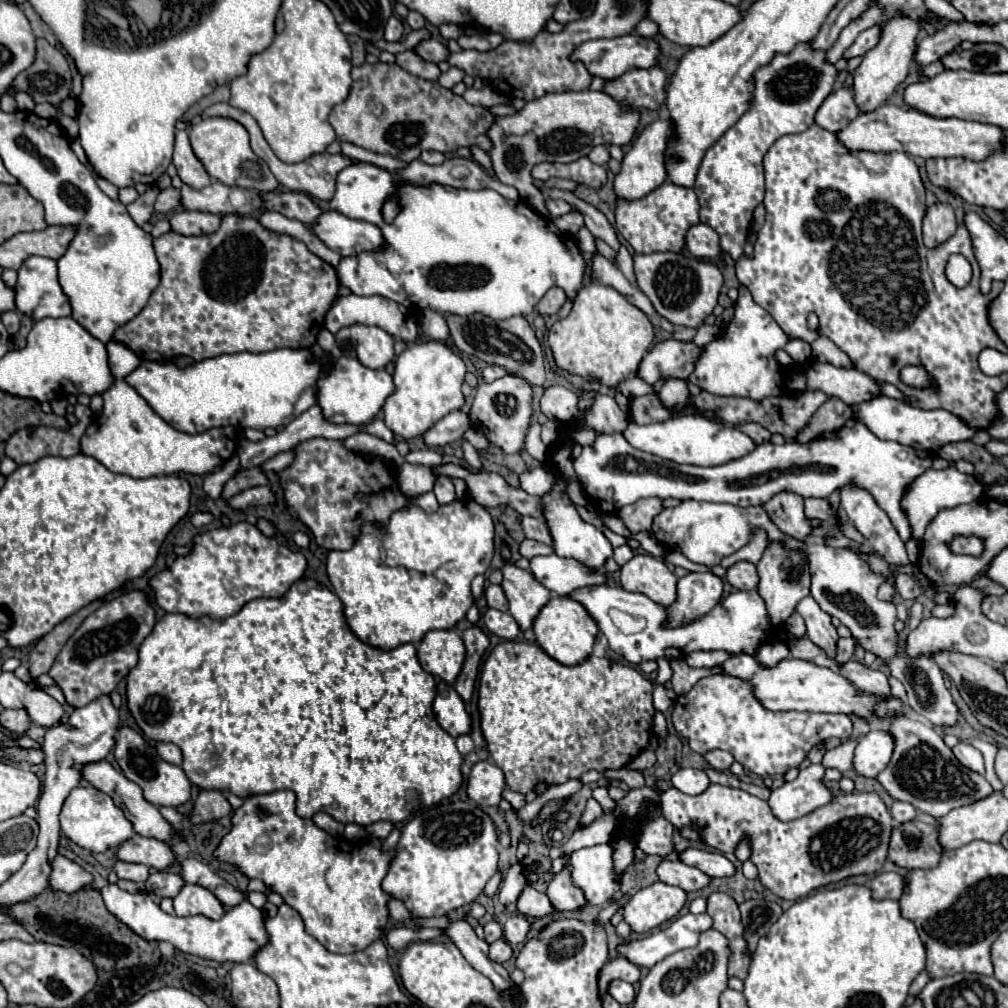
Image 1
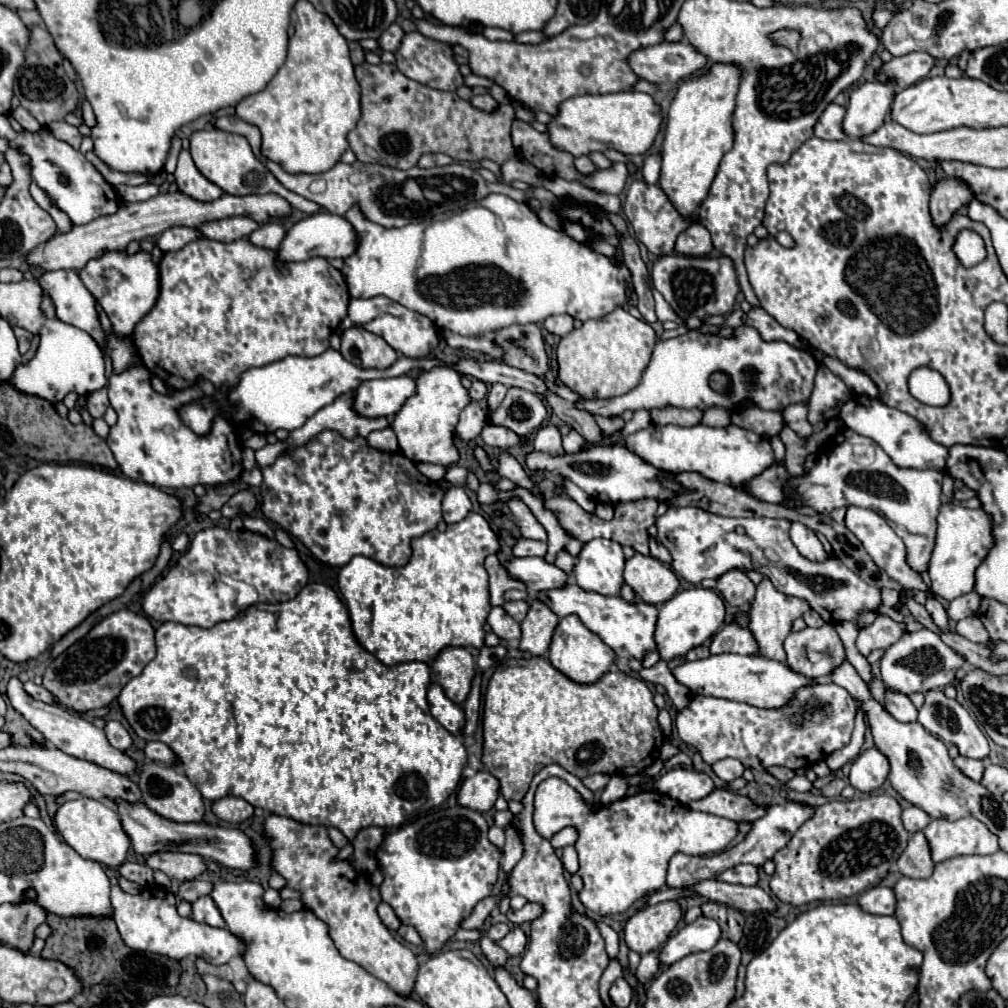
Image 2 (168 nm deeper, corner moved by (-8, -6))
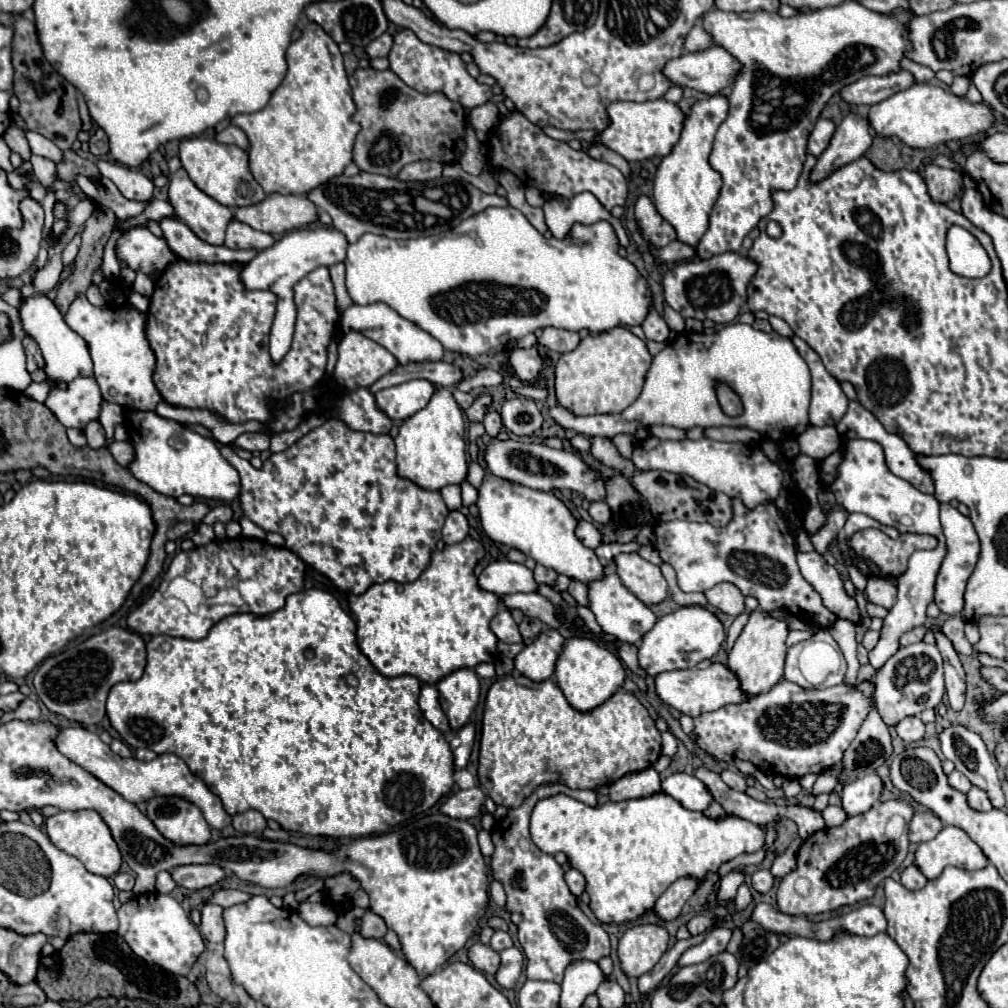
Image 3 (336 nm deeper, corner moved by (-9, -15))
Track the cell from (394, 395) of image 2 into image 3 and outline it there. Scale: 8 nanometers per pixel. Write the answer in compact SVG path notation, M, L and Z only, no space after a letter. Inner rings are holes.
M409 380L407 384L383 388L375 394L375 404L391 420L405 420L427 406L435 386L427 380Z

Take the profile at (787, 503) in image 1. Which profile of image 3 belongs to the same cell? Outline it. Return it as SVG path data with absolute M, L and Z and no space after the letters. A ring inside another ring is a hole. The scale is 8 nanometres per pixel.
M797 552L797 562L803 578L821 594L823 604L831 608L839 618L849 618L853 622L859 620L857 602L845 594L839 572L827 564L823 554L819 552Z

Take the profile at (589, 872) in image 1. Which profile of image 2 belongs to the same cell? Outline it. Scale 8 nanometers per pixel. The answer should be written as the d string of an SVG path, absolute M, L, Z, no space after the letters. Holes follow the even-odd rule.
M550 777L542 781L536 789L534 795L534 827L544 839L552 839L558 831L564 827L574 827L578 831L578 839L574 843L578 859L580 859L580 871L578 875L584 881L584 889L580 891L580 901L584 903L586 909L598 913L598 915L614 915L614 913L624 913L630 909L630 905L648 893L658 891L664 885L666 877L666 867L672 855L684 853L684 855L714 855L722 853L726 845L738 835L738 823L716 817L710 813L694 811L678 803L676 799L670 799L658 791L640 791L636 795L622 797L614 803L602 805L592 809L582 795L572 789L564 779Z

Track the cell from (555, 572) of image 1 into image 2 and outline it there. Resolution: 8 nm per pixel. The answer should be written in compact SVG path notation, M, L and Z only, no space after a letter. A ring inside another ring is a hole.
M512 557L502 563L508 575L516 581L522 581L530 593L558 589L566 583L568 575L556 565L546 563L542 557Z

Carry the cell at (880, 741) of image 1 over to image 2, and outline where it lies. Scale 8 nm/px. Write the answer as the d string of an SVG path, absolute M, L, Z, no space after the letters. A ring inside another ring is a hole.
M868 749L858 759L854 759L848 781L856 791L870 793L880 789L880 785L888 777L888 771L888 759L878 749Z

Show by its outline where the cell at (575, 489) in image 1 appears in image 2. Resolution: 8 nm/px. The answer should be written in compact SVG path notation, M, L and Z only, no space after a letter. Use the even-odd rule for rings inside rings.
M554 425L540 427L540 431L534 437L534 449L536 451L546 451L546 453L552 453L552 455L564 453L562 443L560 443L560 431Z

